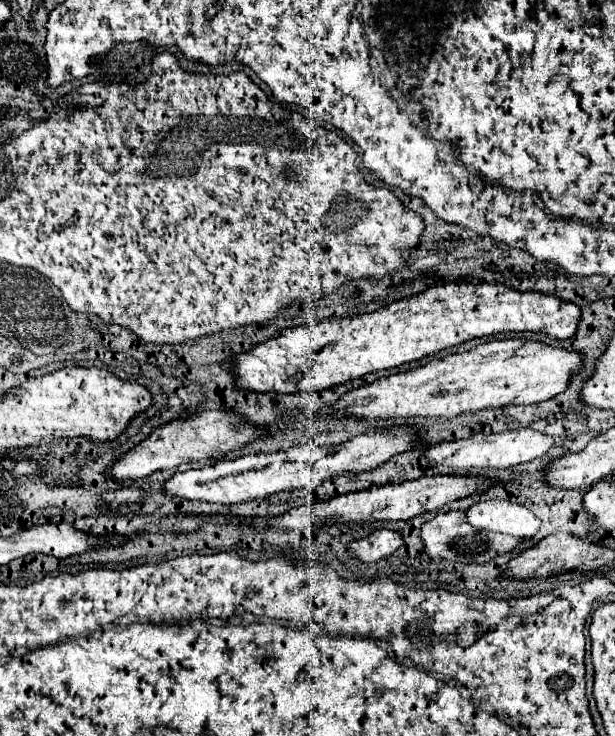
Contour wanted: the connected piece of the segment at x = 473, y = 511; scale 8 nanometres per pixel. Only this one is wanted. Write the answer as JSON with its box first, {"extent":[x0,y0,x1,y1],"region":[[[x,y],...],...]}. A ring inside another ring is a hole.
{"extent":[466,501,540,539],"region":[[[480,501],[466,511],[466,519],[480,531],[508,533],[514,537],[530,539],[538,533],[540,519],[522,505],[512,501]]]}

